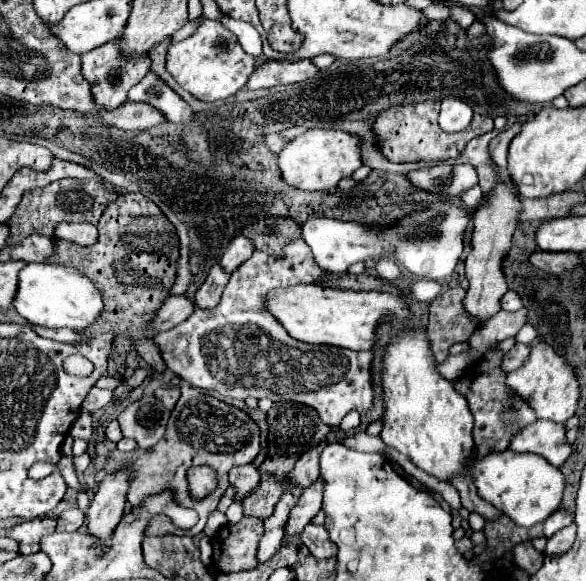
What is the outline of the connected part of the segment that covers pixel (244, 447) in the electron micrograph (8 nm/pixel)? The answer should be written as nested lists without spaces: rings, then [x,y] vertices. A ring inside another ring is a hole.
[[[186,382],[180,384],[182,396],[171,412],[164,437],[148,452],[140,455],[130,467],[133,476],[128,482],[128,494],[126,500],[132,504],[132,508],[142,506],[144,498],[148,494],[160,492],[164,488],[170,488],[174,492],[174,498],[184,508],[194,508],[200,516],[198,526],[190,530],[182,530],[174,526],[174,522],[160,514],[154,516],[146,528],[146,536],[150,534],[176,534],[176,536],[198,536],[210,516],[212,510],[216,510],[216,504],[222,496],[222,492],[228,488],[228,470],[234,466],[242,466],[252,462],[260,452],[260,428],[258,424],[240,408],[230,406],[222,400],[216,400],[212,396],[202,394],[200,390],[188,386]],[[178,420],[178,428],[175,424]],[[192,466],[212,466],[218,474],[218,486],[204,496],[202,500],[194,500],[188,490],[186,472]]]

